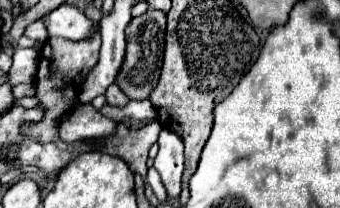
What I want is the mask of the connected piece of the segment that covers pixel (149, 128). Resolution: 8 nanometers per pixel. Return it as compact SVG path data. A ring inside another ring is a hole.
M156 119L138 131L132 131L124 123L118 123L118 133L106 139L102 149L110 155L122 157L126 163L130 163L130 169L140 173L142 179L146 181L148 149L158 139L160 131L162 131L162 125Z

